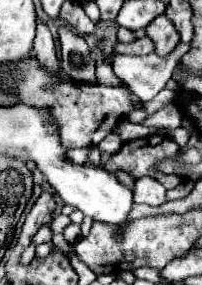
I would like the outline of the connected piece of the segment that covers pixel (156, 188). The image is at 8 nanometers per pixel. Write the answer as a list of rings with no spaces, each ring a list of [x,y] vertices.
[[[139,177],[135,201],[147,203],[147,205],[161,205],[161,203],[165,203],[165,187],[153,177]]]

